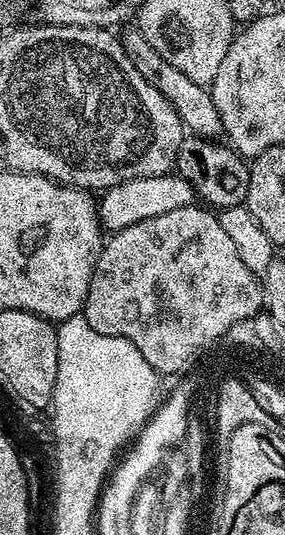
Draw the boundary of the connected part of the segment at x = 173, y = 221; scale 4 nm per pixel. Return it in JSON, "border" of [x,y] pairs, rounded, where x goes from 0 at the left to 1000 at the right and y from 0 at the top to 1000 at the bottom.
{"border":[[[674,383],[481,413],[481,421],[400,434],[365,452],[312,525],[284,596],[340,615],[340,622],[439,630],[495,652],[495,667],[509,667],[561,703],[614,705],[628,701],[621,690],[670,665],[681,649],[709,647],[726,634],[768,626],[786,611],[853,594],[853,589],[877,589],[888,596],[912,587],[926,566],[930,536],[912,516],[888,512],[846,490],[818,449],[793,439],[789,428],[775,428],[765,400],[723,385]]]}

